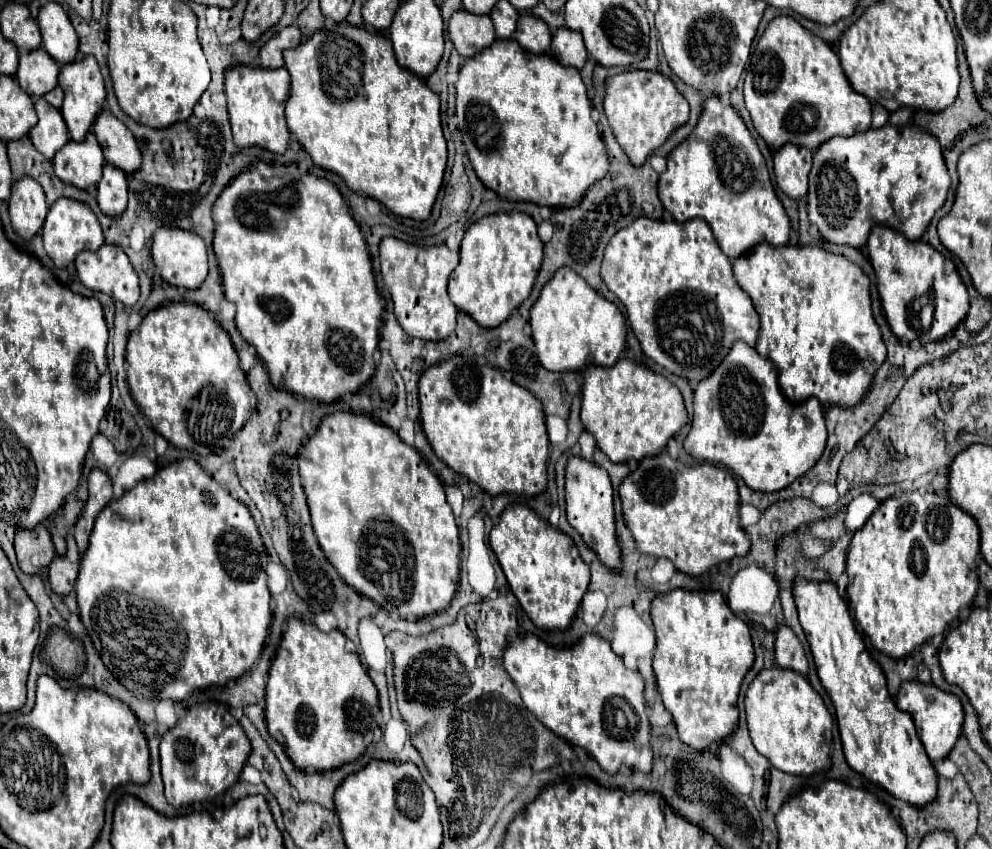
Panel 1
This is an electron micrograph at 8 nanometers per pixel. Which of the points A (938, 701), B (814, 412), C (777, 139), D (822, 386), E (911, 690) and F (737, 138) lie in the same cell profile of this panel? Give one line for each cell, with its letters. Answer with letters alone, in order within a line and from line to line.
A E
B
C
D
F

